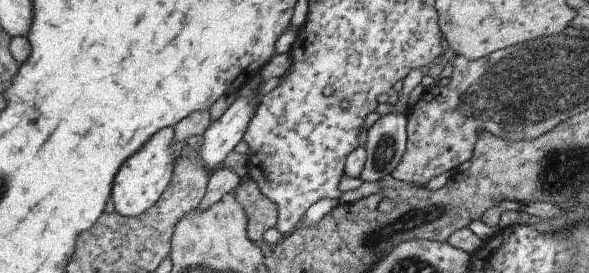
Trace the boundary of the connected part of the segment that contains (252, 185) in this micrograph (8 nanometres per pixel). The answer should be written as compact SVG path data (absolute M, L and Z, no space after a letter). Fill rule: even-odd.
M245 177L242 193L237 200L247 217L248 239L254 243L262 240L264 232L277 224L277 205L260 191L257 183L250 177Z

